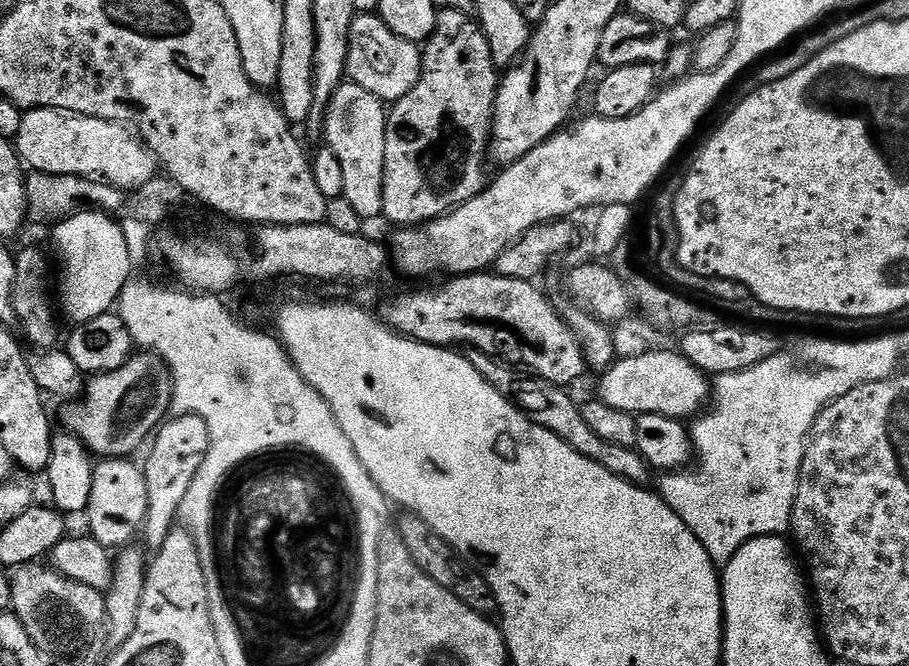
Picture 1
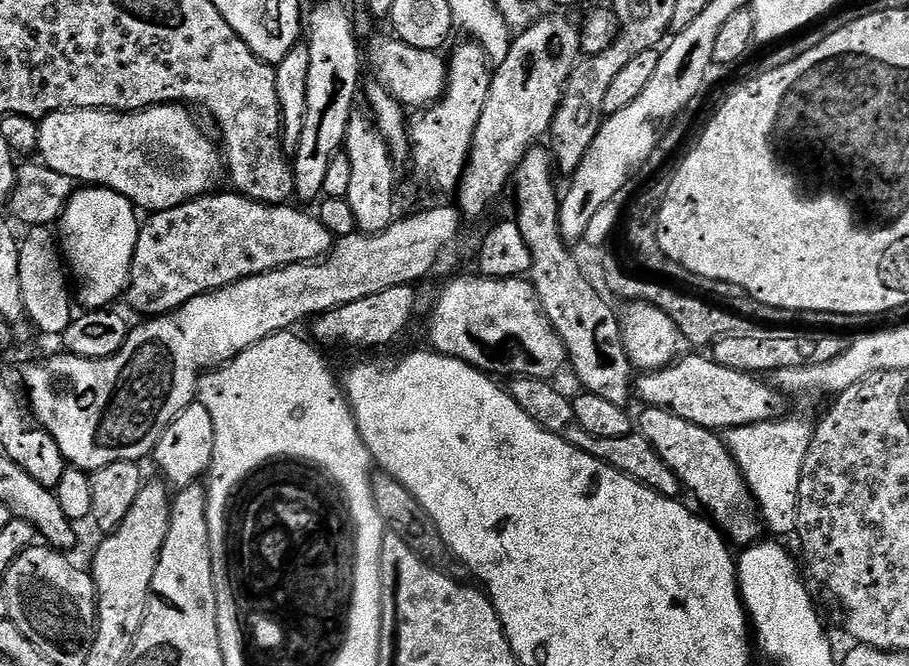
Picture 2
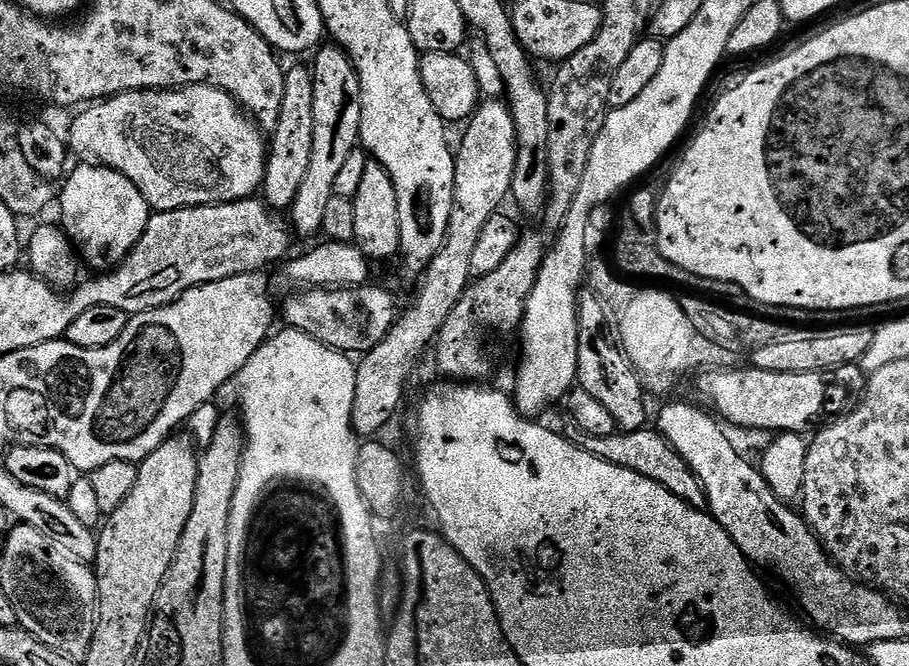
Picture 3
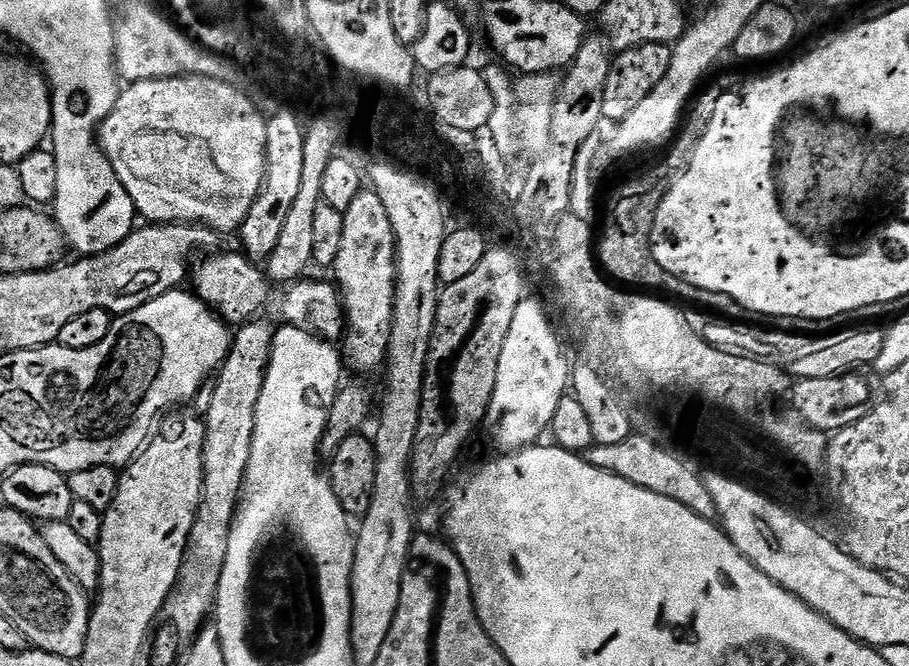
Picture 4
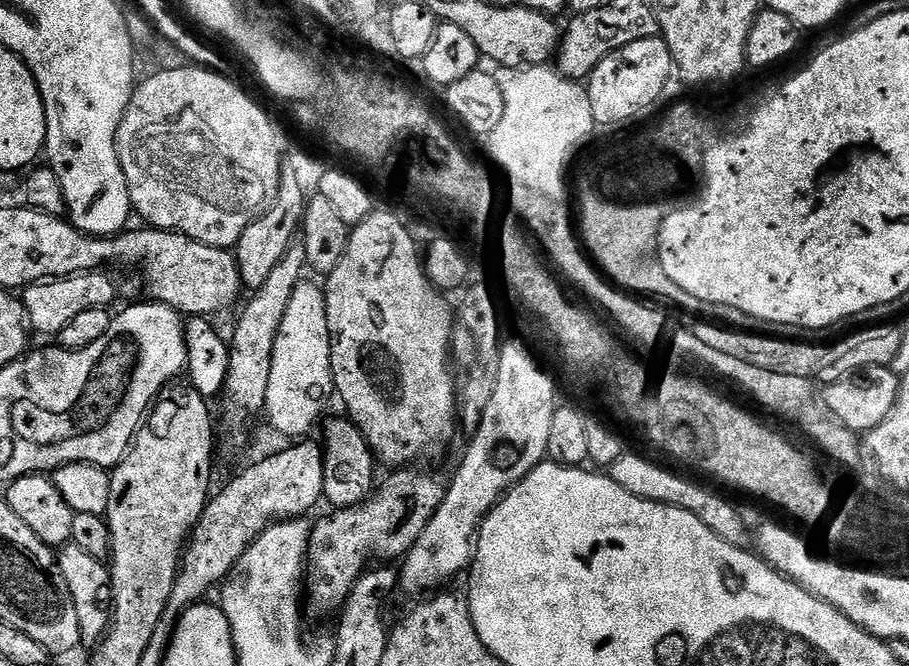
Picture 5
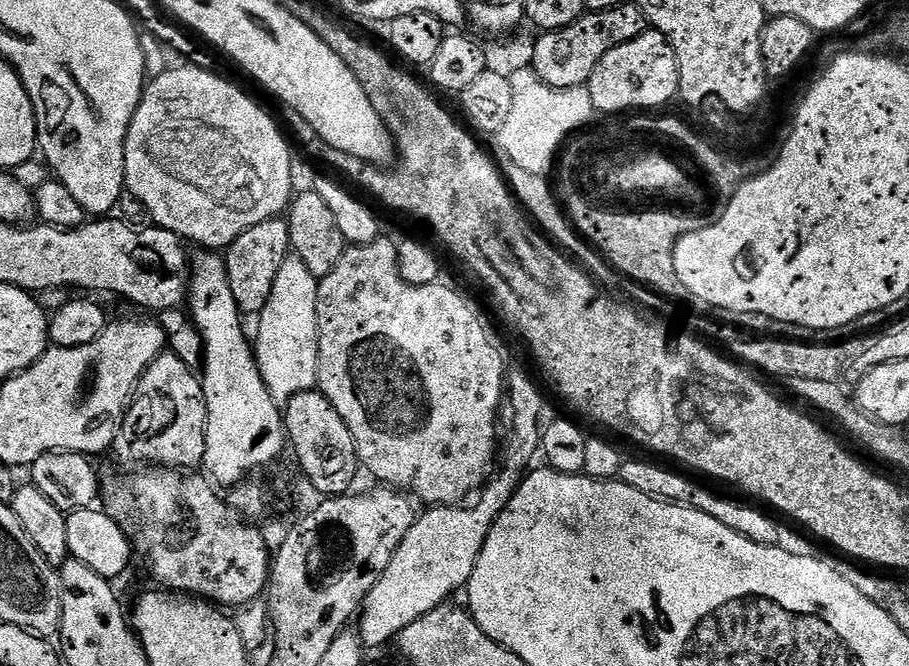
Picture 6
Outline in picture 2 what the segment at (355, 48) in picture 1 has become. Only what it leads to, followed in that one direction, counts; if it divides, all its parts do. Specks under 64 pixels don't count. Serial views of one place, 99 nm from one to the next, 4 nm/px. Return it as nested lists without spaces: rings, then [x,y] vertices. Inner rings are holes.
[[[376,36],[366,46],[366,60],[370,62],[377,83],[383,85],[406,108],[425,108],[435,104],[444,95],[447,84],[445,57],[441,53],[418,50],[417,47],[388,36]]]

